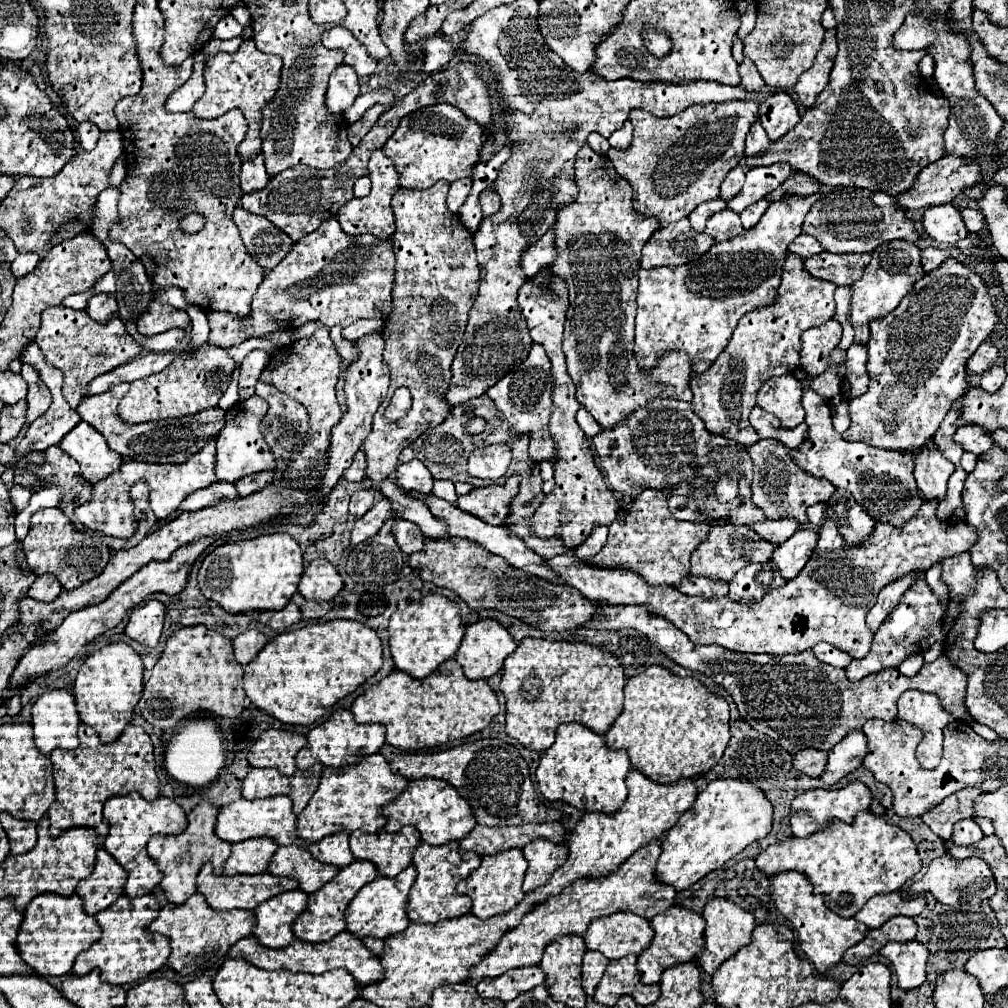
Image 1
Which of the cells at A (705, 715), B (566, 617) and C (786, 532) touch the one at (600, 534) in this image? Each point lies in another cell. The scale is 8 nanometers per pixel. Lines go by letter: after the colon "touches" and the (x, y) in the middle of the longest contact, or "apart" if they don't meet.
A: apart
B: apart
C: apart

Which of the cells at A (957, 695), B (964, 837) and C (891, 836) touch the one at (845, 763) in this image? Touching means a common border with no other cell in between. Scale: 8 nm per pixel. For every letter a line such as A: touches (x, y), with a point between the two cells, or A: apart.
A: touches (843, 737)
B: apart
C: apart

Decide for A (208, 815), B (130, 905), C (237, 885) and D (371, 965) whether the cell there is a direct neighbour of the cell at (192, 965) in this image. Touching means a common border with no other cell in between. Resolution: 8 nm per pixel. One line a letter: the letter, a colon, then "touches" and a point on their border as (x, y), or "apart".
A: touches (184, 902)
B: touches (161, 934)
C: touches (221, 910)
D: touches (236, 942)

